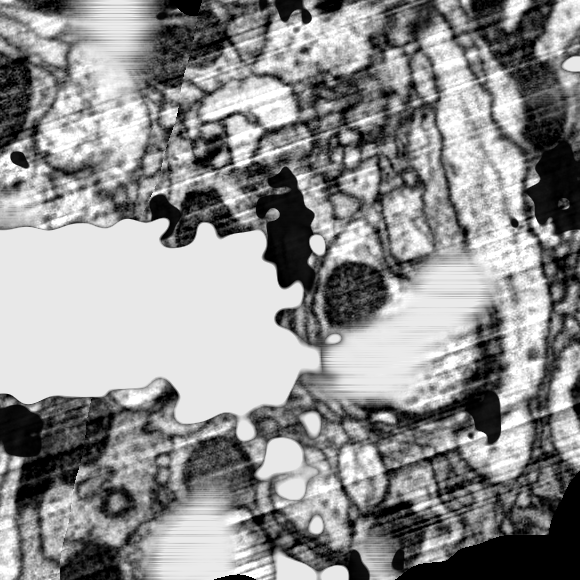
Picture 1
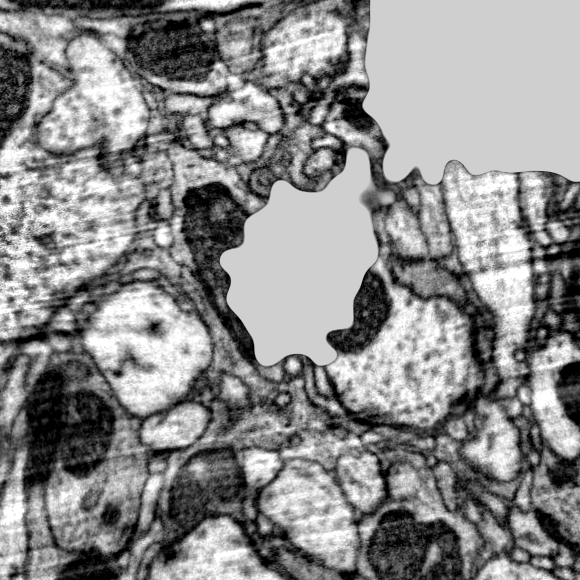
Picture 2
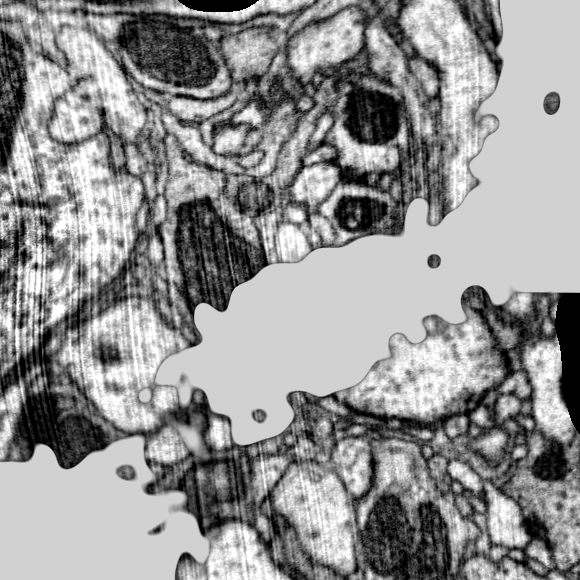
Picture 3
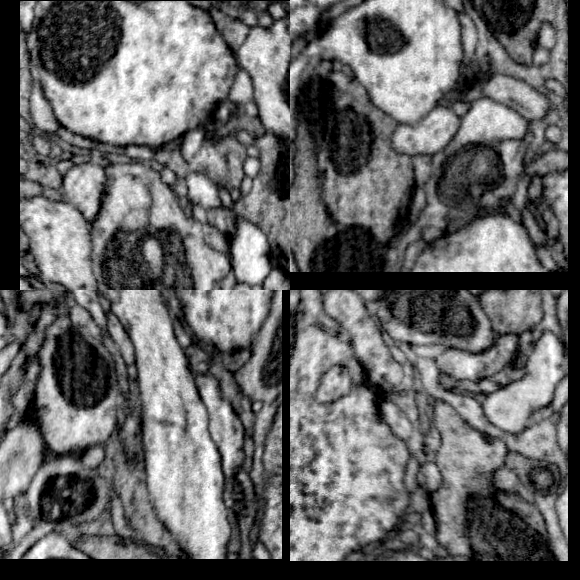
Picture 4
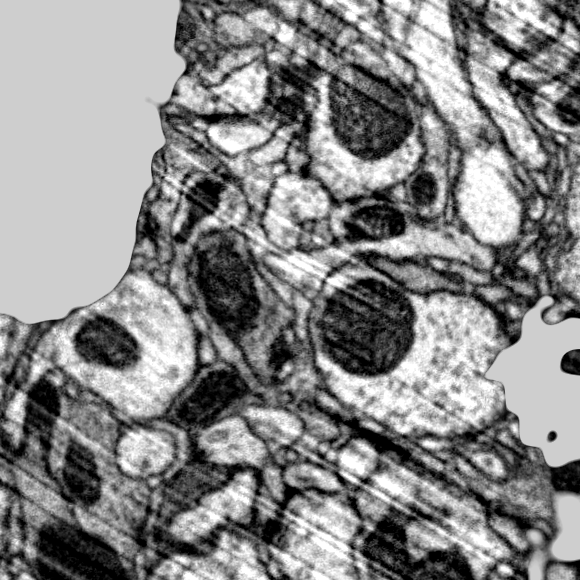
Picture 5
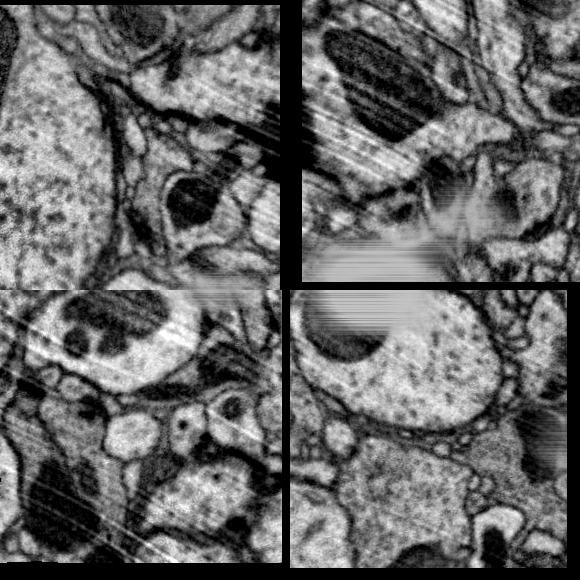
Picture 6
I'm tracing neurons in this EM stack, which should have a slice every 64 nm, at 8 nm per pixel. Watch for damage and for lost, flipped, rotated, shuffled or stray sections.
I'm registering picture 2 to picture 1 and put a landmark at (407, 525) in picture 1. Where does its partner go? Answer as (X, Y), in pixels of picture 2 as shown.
(413, 534)

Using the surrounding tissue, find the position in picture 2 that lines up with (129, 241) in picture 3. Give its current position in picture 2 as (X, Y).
(129, 230)

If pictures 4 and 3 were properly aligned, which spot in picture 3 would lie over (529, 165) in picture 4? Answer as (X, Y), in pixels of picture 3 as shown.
(264, 473)

